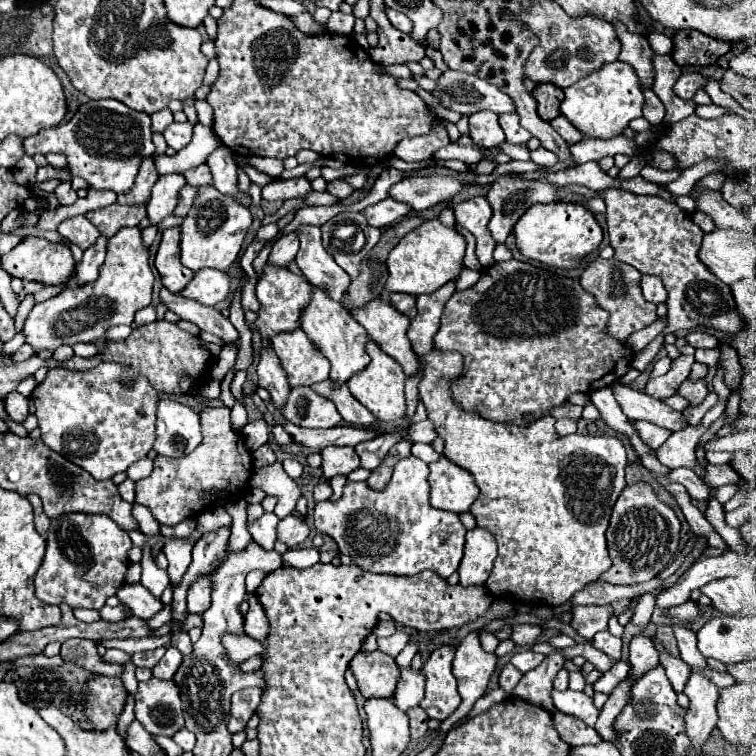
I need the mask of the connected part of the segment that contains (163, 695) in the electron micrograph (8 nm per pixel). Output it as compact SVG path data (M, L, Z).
M150 678L138 684L136 718L154 736L174 736L184 728L178 688L172 680Z

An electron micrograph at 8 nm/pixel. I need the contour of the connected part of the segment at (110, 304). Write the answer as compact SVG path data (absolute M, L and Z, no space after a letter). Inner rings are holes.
M120 228L106 244L106 260L100 268L100 278L82 288L66 288L58 296L40 302L28 314L24 322L26 344L32 346L34 354L42 350L54 352L56 348L78 342L94 342L104 338L106 328L116 324L132 324L134 314L152 300L154 272L148 262L148 248L142 242L140 228Z

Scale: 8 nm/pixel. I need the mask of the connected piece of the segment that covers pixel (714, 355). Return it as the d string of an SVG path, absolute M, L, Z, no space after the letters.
M714 348L714 350L696 350L694 358L696 358L696 362L702 362L706 366L716 366L720 354L718 354L718 348Z

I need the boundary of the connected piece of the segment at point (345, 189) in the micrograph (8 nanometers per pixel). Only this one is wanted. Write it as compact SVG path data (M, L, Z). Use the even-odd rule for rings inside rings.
M334 180L334 182L328 182L328 192L338 196L338 198L346 198L346 196L350 196L354 192L354 188L344 180Z

